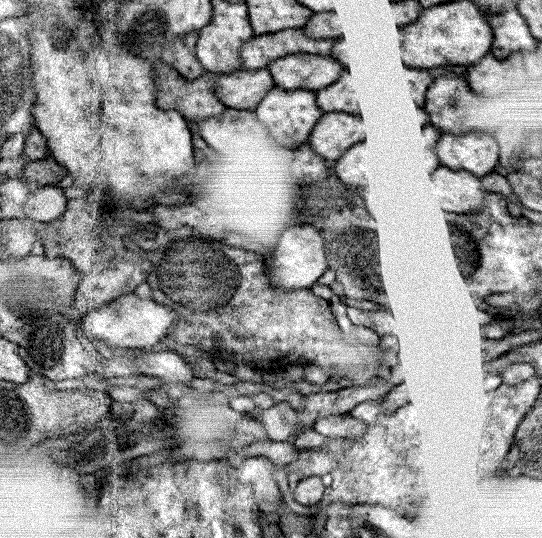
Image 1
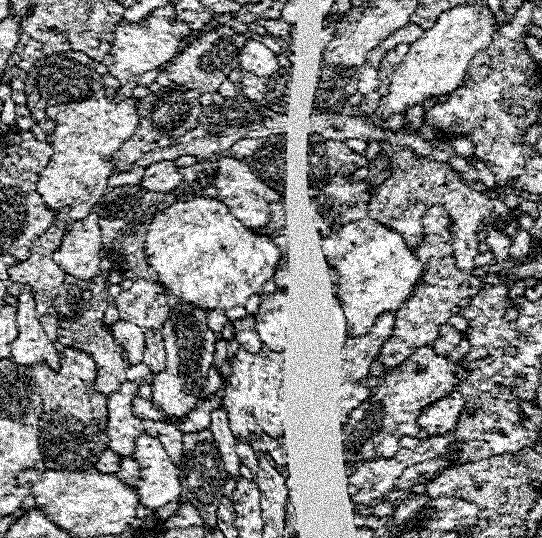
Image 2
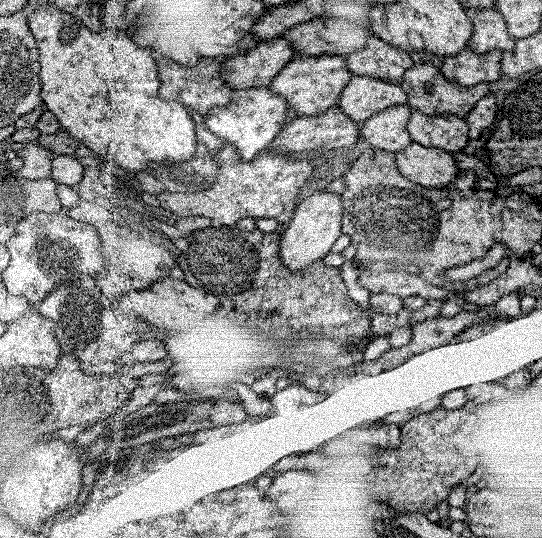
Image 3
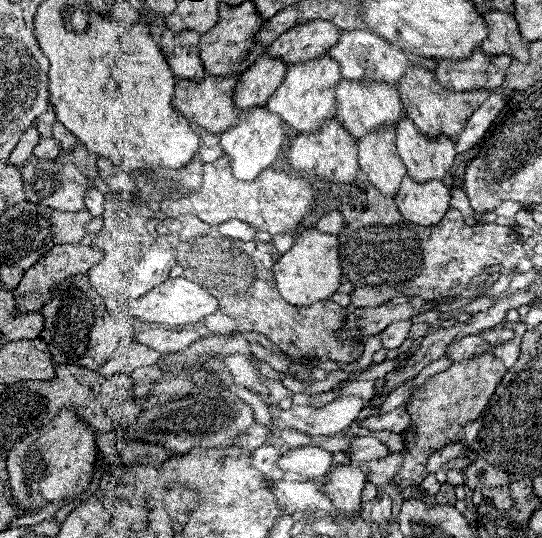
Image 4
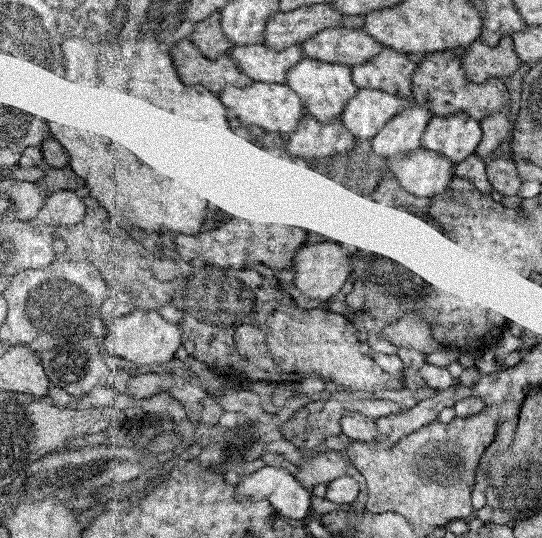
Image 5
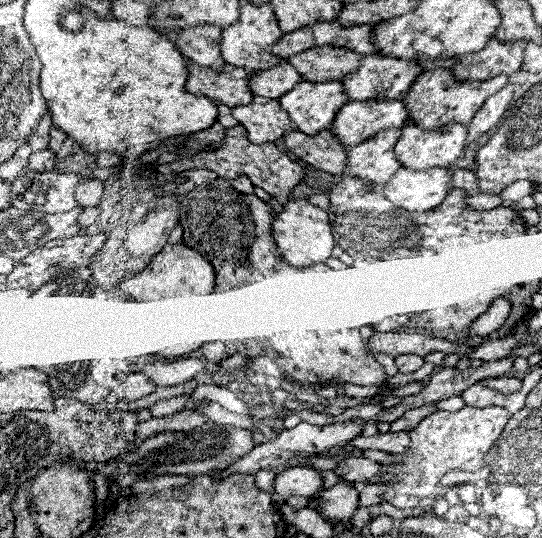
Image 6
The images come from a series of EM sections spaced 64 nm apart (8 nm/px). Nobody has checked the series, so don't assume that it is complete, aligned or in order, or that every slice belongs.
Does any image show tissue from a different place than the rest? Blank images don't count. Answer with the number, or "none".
2

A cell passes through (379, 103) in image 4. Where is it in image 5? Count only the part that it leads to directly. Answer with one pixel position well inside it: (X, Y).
(371, 110)

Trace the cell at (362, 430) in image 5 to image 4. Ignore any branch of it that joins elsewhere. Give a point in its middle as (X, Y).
(397, 421)

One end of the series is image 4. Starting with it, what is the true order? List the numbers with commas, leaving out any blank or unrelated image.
4, 6, 3, 1, 5

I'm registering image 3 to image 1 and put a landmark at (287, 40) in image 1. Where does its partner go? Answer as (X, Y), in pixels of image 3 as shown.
(312, 6)

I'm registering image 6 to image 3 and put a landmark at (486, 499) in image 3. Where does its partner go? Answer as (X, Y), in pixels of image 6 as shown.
(502, 495)

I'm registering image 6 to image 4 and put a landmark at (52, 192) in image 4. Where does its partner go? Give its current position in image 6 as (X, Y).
(49, 199)

